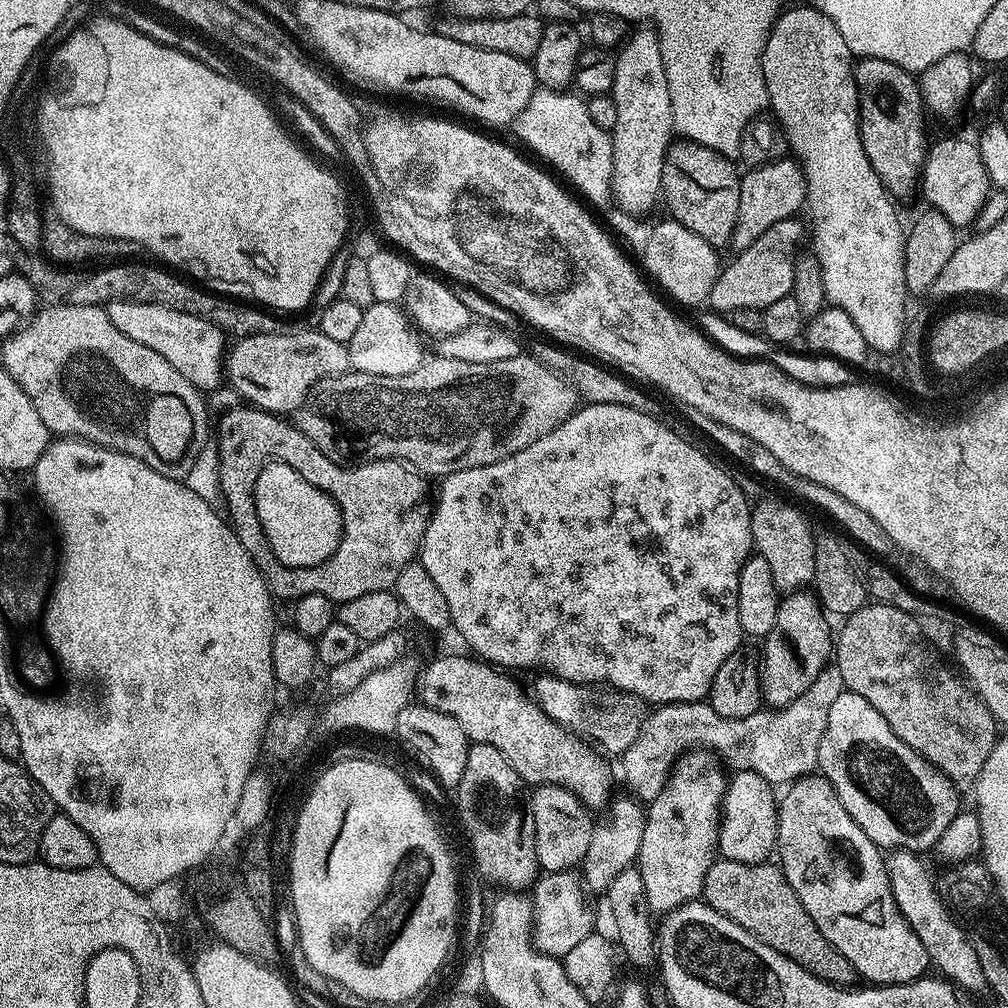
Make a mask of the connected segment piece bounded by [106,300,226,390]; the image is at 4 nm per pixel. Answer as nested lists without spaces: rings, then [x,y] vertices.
[[[112,300],[106,307],[110,322],[114,322],[126,338],[142,342],[142,346],[150,346],[150,350],[162,354],[162,358],[166,358],[166,362],[170,362],[170,366],[194,387],[207,390],[218,387],[220,380],[222,384],[226,376],[226,336],[216,324],[161,304]]]

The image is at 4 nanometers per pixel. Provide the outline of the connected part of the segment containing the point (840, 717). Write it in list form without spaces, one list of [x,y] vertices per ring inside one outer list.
[[[845,691],[838,694],[834,706],[830,706],[830,718],[826,718],[826,734],[822,734],[822,746],[818,750],[818,768],[824,777],[834,786],[846,814],[858,822],[862,834],[870,838],[881,850],[903,850],[924,854],[924,851],[935,849],[938,838],[954,822],[962,810],[960,796],[956,793],[957,785],[939,772],[924,756],[919,756],[858,694]]]

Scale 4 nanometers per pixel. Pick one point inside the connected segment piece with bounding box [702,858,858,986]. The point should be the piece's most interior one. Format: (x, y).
(759, 897)

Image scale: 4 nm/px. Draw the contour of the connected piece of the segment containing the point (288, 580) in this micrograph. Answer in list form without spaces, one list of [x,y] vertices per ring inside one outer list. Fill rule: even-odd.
[[[240,406],[244,408],[236,408],[233,412],[228,412],[220,420],[220,444],[218,443],[218,455],[220,457],[220,486],[221,489],[226,490],[226,500],[228,496],[228,512],[226,511],[227,519],[230,521],[233,528],[236,529],[236,537],[238,542],[242,543],[245,547],[246,552],[250,554],[251,560],[259,568],[259,572],[263,575],[265,582],[268,584],[268,591],[272,593],[273,597],[277,601],[288,600],[287,602],[295,602],[301,600],[306,594],[322,594],[326,598],[330,598],[337,605],[345,604],[350,602],[350,598],[359,598],[361,594],[374,594],[375,592],[386,592],[395,589],[396,583],[398,582],[398,574],[402,574],[402,570],[406,565],[413,563],[417,559],[420,544],[424,540],[424,531],[428,525],[428,517],[430,515],[429,505],[420,504],[424,500],[424,484],[425,481],[421,479],[415,471],[410,470],[407,463],[398,460],[370,460],[367,462],[357,463],[355,466],[344,466],[332,463],[331,460],[326,458],[326,454],[317,452],[313,449],[310,438],[306,438],[306,434],[302,434],[302,430],[296,427],[295,423],[286,421],[287,419],[281,418],[275,412],[264,412],[261,408],[254,408],[251,406]],[[276,461],[278,463],[286,463],[290,467],[302,476],[302,478],[309,480],[314,486],[320,488],[322,491],[327,492],[333,500],[335,500],[337,506],[340,508],[342,522],[344,523],[344,532],[341,534],[340,545],[332,554],[330,554],[328,560],[322,561],[322,563],[315,565],[313,568],[302,568],[302,567],[288,567],[278,558],[276,558],[271,546],[263,534],[263,530],[260,526],[260,522],[257,516],[257,508],[255,504],[255,484],[256,479],[259,476],[259,472],[264,468],[265,462]]]

